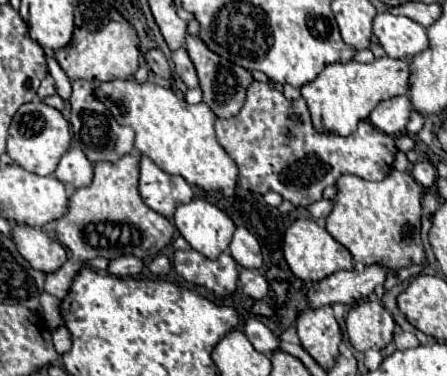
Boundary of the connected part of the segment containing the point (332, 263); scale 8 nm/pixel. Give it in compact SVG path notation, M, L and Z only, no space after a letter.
M296 219L284 235L284 257L288 267L292 269L292 273L296 277L300 277L302 281L320 281L336 271L342 269L352 269L354 267L354 259L350 255L350 251L340 245L324 227L320 227L314 219Z

